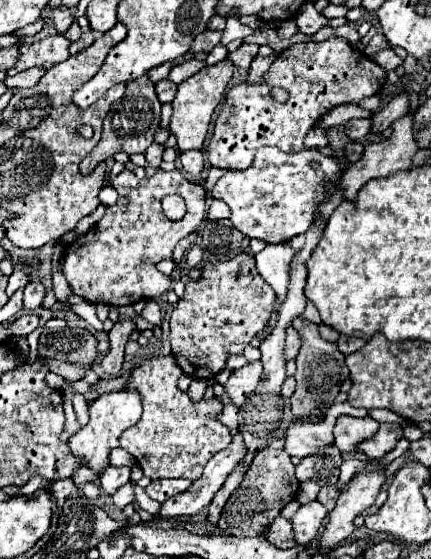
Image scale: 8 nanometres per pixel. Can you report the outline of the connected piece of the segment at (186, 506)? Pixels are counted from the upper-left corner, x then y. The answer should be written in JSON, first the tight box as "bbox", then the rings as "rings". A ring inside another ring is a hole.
{"bbox":[159,432,247,516],"rings":[[[235,432],[233,442],[207,462],[203,476],[193,482],[193,488],[189,492],[171,496],[161,504],[159,516],[191,516],[207,508],[215,492],[223,486],[225,478],[235,470],[235,466],[241,462],[245,454],[247,454],[247,448],[243,444],[243,438],[239,432]]]}

